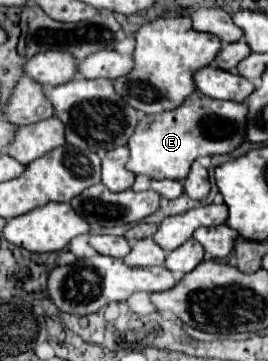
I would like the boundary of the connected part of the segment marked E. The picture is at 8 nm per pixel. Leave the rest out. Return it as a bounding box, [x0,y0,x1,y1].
[126,92,246,180]

